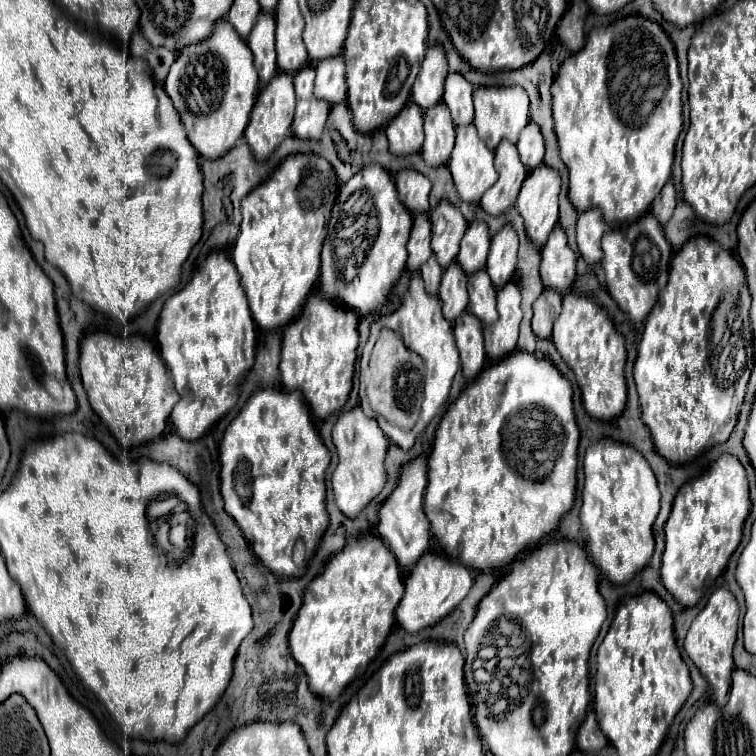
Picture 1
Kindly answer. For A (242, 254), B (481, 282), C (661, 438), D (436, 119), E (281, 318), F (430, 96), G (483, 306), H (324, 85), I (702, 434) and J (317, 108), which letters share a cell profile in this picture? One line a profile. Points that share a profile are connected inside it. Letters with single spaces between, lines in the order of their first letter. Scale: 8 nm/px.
A E
B G
C I
D
F
H
J

